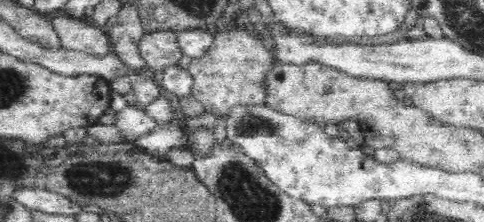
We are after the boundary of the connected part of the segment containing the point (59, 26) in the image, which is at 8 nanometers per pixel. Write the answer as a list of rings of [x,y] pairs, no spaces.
[[[69,16],[55,17],[51,23],[64,49],[87,52],[99,58],[110,54],[105,29]]]

